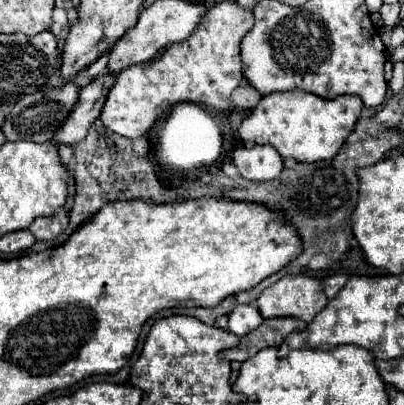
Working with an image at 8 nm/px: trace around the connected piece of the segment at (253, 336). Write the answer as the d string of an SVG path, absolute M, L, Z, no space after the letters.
M271 318L271 320L263 320L263 324L259 328L255 328L253 332L249 332L247 336L241 338L239 346L223 350L219 356L225 360L239 360L245 362L247 358L251 358L253 354L257 354L259 350L267 348L267 346L279 346L287 334L295 332L295 330L305 330L305 322L299 318Z

